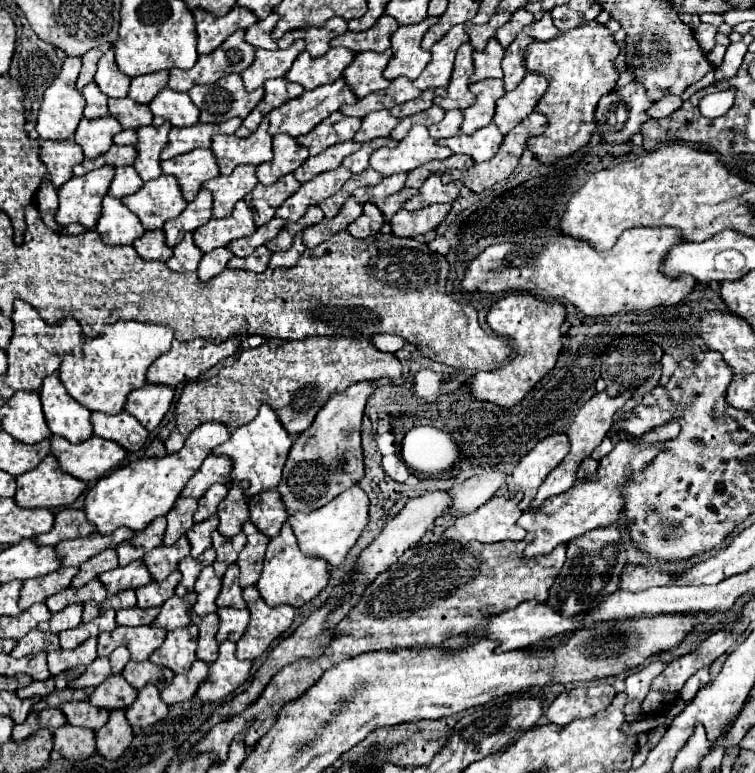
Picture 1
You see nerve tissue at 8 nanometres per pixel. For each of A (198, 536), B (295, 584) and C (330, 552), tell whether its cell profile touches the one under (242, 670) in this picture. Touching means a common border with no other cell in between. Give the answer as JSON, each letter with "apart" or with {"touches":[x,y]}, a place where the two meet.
{"A":"apart","B":"apart","C":"apart"}

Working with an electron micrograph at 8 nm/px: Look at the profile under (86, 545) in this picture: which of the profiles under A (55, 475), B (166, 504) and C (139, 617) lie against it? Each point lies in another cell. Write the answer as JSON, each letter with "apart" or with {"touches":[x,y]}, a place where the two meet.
{"A":"apart","B":{"touches":[115,530]},"C":"apart"}

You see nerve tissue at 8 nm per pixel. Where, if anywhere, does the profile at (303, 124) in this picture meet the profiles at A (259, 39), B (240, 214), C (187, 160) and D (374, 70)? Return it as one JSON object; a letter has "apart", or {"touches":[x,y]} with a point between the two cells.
{"A":"apart","B":"apart","C":"apart","D":{"touches":[349,87]}}

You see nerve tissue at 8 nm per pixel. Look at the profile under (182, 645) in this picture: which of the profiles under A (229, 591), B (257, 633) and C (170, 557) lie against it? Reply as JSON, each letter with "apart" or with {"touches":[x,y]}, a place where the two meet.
{"A":"apart","B":"apart","C":"apart"}

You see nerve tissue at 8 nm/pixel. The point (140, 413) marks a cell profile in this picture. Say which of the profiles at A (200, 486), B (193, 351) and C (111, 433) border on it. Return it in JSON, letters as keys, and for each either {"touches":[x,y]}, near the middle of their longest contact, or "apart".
{"A":"apart","B":{"touches":[160,384]},"C":{"touches":[136,419]}}

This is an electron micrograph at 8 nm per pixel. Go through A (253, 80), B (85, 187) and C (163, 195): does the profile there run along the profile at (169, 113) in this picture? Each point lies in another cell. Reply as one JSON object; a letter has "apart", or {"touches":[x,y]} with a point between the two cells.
{"A":"apart","B":"apart","C":"apart"}

